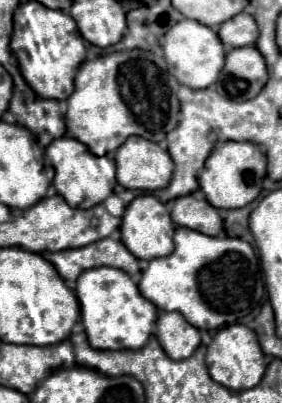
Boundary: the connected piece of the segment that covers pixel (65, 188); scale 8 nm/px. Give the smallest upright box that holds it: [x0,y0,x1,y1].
[45,137,117,209]

